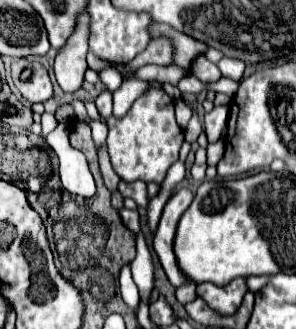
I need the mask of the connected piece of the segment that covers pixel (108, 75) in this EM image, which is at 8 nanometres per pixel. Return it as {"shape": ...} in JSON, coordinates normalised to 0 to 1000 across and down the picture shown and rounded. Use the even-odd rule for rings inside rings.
{"shape":[[[378,201],[361,204],[338,216],[334,234],[341,249],[375,280],[395,274],[416,249],[412,228],[405,225],[405,219]]]}

